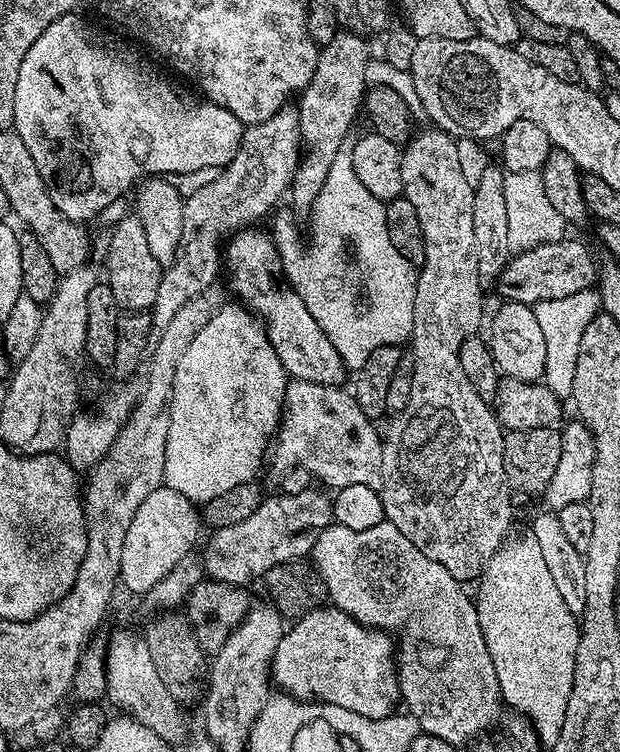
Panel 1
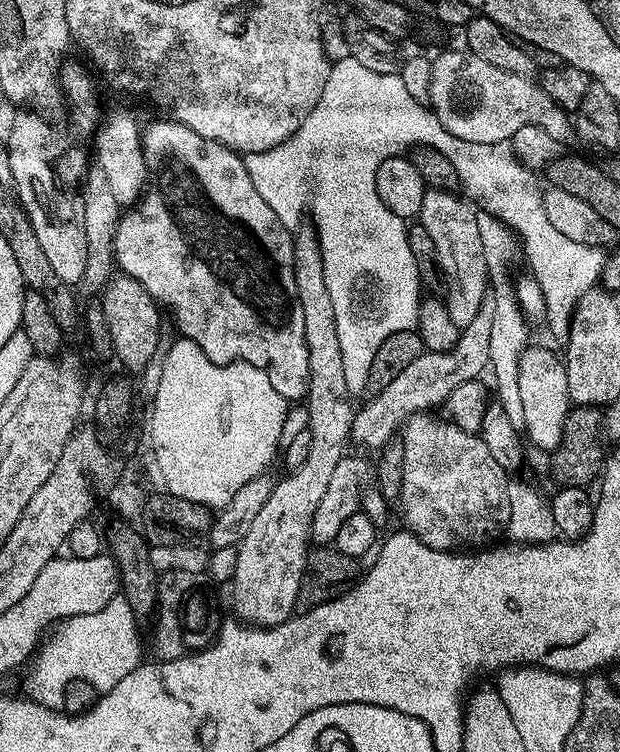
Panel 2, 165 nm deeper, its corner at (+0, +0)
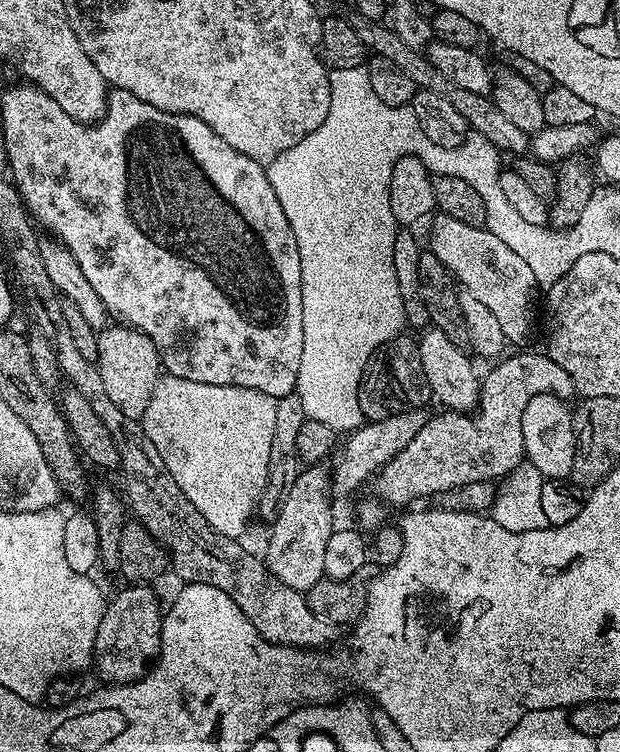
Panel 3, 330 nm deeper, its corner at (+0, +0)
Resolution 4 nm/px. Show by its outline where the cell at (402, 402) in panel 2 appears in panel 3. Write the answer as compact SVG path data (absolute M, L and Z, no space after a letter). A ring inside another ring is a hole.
M308 466L297 475L269 527L265 567L287 588L303 593L325 577L326 547L330 534L336 529L332 516L334 500L330 495L330 476L324 470L320 466Z

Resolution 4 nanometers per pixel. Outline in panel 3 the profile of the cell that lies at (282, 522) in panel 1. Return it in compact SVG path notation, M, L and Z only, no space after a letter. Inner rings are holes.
M530 350L517 351L517 356L505 355L496 362L501 364L496 364L488 373L483 373L480 381L480 402L471 414L440 410L437 416L429 415L425 419L422 430L418 430L418 434L414 434L414 438L406 442L404 449L389 464L385 464L379 472L375 473L376 492L385 505L408 504L419 496L448 492L451 488L462 487L463 484L484 484L487 480L499 482L510 475L519 464L525 463L522 414L530 398L547 392L551 392L553 396L568 398L568 395L573 395L574 392L570 374L566 374L566 370L558 366L558 362L551 360L543 351L528 351Z

